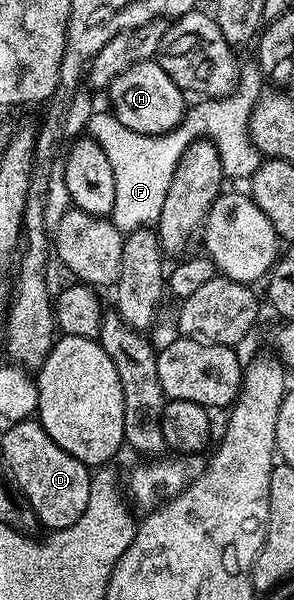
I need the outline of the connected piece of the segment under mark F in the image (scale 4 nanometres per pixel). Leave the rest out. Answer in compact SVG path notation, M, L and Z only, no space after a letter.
M256 61L242 65L237 79L237 89L224 98L205 98L188 107L185 118L176 130L168 134L140 134L131 132L111 112L95 112L88 124L88 137L101 145L111 160L111 172L115 172L115 204L111 221L121 233L129 235L136 230L152 227L163 212L163 200L167 200L167 188L171 188L171 178L183 156L185 147L199 138L208 138L219 152L226 179L252 178L260 168L263 156L253 147L253 136L249 132L249 122L253 119L253 109L263 93L261 87L262 67Z

